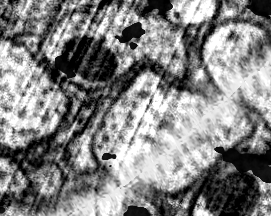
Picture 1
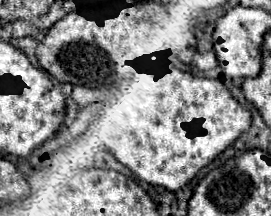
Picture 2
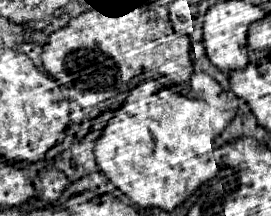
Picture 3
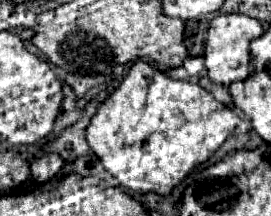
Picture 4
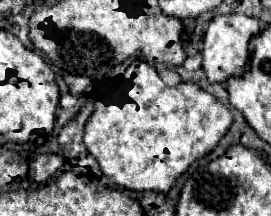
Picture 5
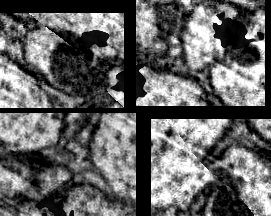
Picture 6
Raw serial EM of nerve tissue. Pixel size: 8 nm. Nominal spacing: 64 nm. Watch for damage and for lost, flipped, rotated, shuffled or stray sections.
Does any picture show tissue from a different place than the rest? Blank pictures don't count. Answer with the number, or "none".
none

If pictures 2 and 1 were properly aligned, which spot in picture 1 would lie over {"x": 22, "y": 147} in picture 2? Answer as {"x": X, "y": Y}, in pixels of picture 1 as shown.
{"x": 22, "y": 143}

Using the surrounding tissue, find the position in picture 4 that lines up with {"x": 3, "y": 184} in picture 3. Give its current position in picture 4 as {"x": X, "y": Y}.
{"x": 0, "y": 169}

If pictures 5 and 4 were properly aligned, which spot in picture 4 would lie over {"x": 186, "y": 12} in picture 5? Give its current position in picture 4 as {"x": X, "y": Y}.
{"x": 186, "y": 12}

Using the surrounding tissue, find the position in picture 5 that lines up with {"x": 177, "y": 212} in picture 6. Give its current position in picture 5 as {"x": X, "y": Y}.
{"x": 154, "y": 193}

